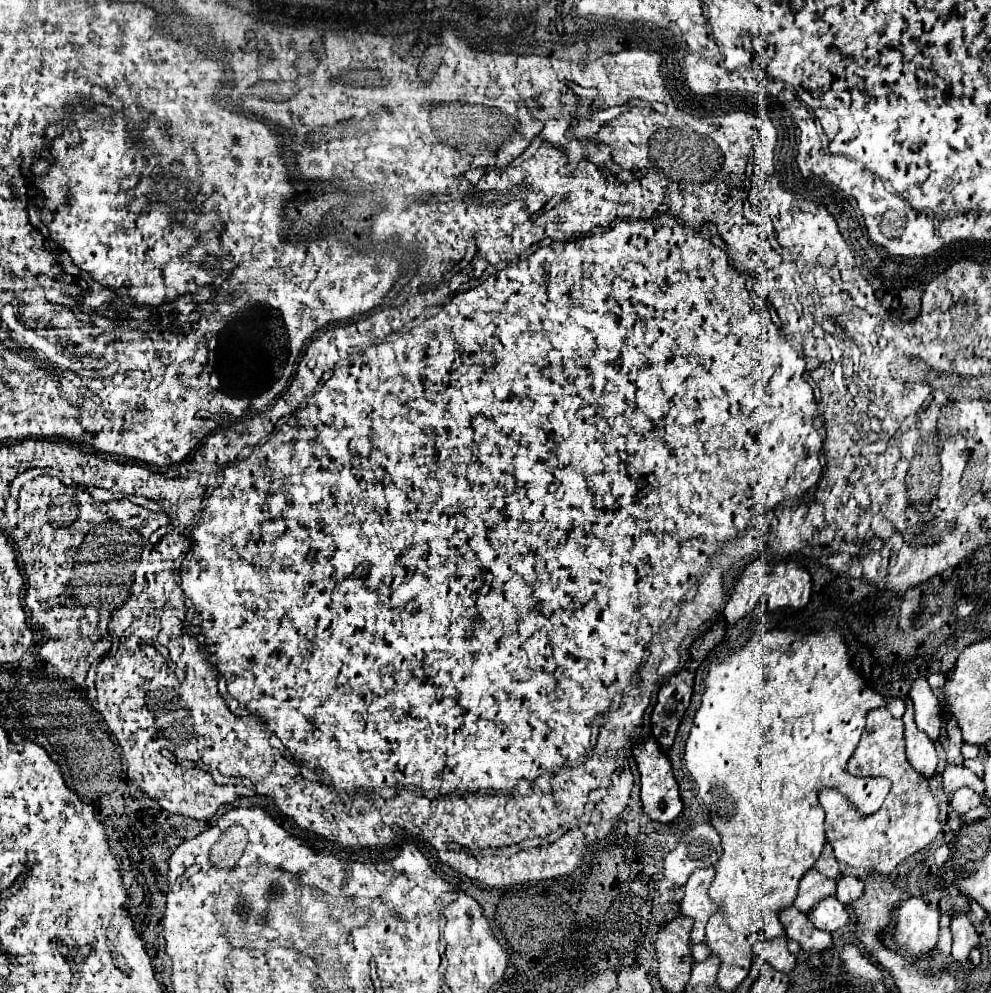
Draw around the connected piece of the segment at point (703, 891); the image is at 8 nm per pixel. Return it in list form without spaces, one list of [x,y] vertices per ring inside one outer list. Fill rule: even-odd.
[[[701,868],[691,874],[687,884],[683,886],[683,900],[681,900],[681,914],[693,920],[693,930],[691,930],[691,942],[701,944],[703,934],[705,934],[705,924],[709,916],[713,914],[713,904],[707,896],[707,888],[715,876],[713,868]]]

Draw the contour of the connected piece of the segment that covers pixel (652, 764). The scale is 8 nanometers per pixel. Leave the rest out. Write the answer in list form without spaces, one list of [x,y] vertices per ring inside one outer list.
[[[647,740],[641,746],[633,748],[633,756],[637,760],[639,772],[641,772],[641,802],[643,802],[643,812],[647,814],[647,818],[651,822],[661,822],[661,824],[669,824],[673,822],[681,810],[683,810],[683,800],[679,796],[679,784],[675,782],[673,770],[671,770],[671,762],[667,760],[667,756],[659,750],[655,740]]]

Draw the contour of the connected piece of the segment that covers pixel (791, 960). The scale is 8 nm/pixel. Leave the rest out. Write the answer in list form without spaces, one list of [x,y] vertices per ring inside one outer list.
[[[787,938],[785,940],[761,940],[755,944],[755,952],[769,960],[771,966],[779,972],[793,972],[797,968],[797,958],[789,954],[787,950]]]

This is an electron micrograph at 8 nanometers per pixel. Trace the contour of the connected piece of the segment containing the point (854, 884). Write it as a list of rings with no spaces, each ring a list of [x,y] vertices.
[[[841,876],[841,878],[837,880],[837,898],[839,898],[839,902],[843,902],[843,904],[849,904],[849,902],[853,902],[855,898],[861,898],[863,890],[865,890],[865,884],[863,884],[863,880],[859,880],[859,878]]]

